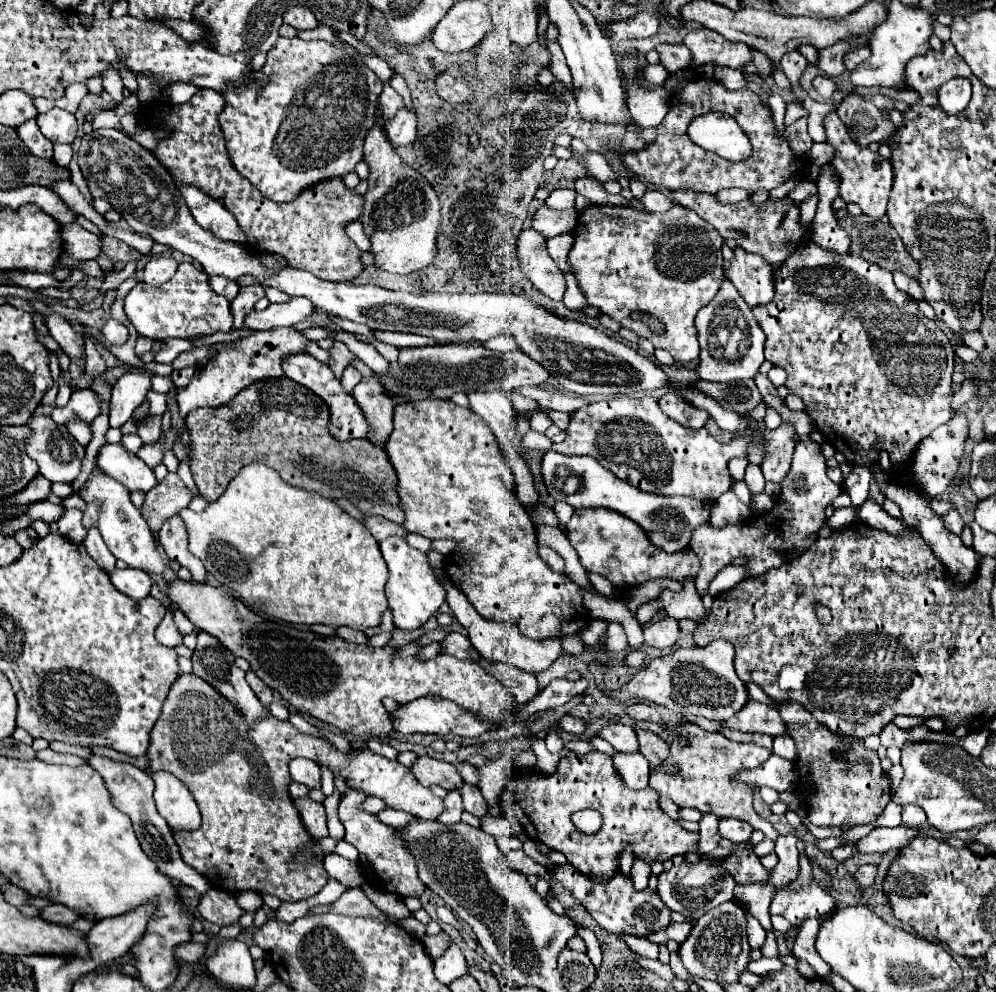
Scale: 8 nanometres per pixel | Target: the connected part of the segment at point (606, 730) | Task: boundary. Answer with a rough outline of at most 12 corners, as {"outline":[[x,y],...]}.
{"outline":[[618,722],[604,726],[598,736],[614,750],[636,752],[638,740],[632,726]]}

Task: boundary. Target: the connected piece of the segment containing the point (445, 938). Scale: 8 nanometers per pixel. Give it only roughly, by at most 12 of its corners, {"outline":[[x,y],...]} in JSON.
{"outline":[[446,932],[424,936],[426,952],[430,958],[442,956],[448,950],[450,936]]}

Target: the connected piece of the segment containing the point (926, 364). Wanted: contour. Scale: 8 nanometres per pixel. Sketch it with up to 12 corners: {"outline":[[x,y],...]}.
{"outline":[[814,242],[752,314],[824,440],[950,582],[978,554],[878,472],[954,414],[954,348],[892,272]]}

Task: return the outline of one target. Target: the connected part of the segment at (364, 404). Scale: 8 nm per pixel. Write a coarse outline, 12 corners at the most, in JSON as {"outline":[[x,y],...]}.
{"outline":[[356,358],[362,372],[354,398],[370,426],[366,438],[384,446],[392,434],[394,402],[374,372]]}

